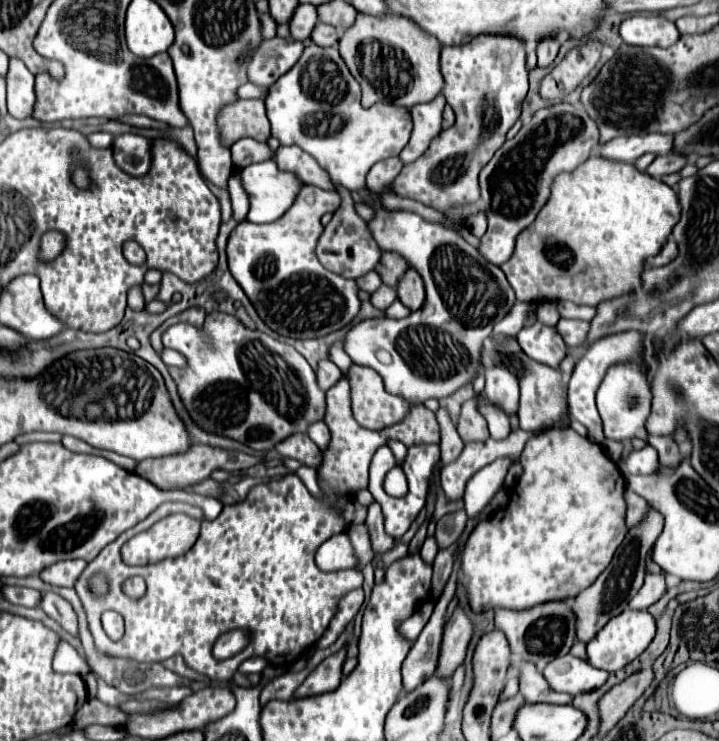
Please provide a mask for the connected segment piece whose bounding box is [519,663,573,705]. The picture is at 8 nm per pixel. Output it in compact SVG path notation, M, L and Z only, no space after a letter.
M533 663L519 665L519 679L521 679L519 691L527 699L527 703L555 703L555 705L573 703L573 695L553 691L543 673Z

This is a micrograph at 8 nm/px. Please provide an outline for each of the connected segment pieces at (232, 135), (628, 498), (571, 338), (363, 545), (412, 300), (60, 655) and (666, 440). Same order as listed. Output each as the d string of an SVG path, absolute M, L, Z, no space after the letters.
M245 99L227 105L225 113L219 113L217 123L225 147L230 148L241 137L253 137L263 143L271 137L271 125L261 99Z
M631 489L625 491L625 503L627 503L627 513L625 513L625 523L629 527L637 525L637 521L641 519L641 513L645 513L645 499L637 497L637 493L633 493Z
M559 319L557 331L561 333L567 347L579 347L587 341L589 323L587 321L577 321L577 319Z
M353 525L353 529L347 531L347 535L351 537L353 549L357 553L357 559L361 561L361 565L357 565L357 569L363 569L367 563L371 563L373 559L373 549L371 549L371 541L369 541L369 529L367 525Z
M409 269L401 277L401 281L397 285L397 297L411 311L417 311L417 309L423 307L423 303L425 303L425 287L423 287L421 275L415 269Z
M61 641L53 659L53 671L55 673L89 673L89 665L67 641Z
M647 435L647 443L651 447L657 449L659 453L659 461L663 465L669 465L669 469L673 469L675 465L679 465L681 461L681 453L677 449L677 443L673 439L673 435Z

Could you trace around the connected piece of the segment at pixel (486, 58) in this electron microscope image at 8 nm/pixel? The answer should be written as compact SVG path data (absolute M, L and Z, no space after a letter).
M477 37L469 45L461 45L457 49L441 49L441 73L445 77L443 95L447 103L455 111L455 125L447 131L441 131L437 141L431 143L429 153L419 157L417 161L405 165L401 173L393 179L391 187L395 195L415 199L427 207L437 211L449 209L449 205L457 203L473 203L479 201L479 171L489 163L495 151L503 145L503 137L511 129L511 125L521 115L521 103L527 95L527 67L525 67L525 45L521 41L509 41L509 37Z

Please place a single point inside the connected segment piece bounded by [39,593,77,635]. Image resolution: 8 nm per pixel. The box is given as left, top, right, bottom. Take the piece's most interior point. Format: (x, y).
(54, 605)

